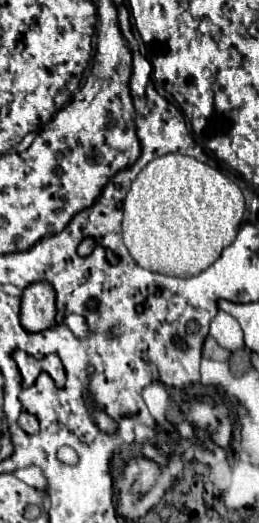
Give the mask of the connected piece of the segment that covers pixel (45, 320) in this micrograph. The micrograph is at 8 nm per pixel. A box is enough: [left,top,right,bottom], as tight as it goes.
[21,282,55,332]

